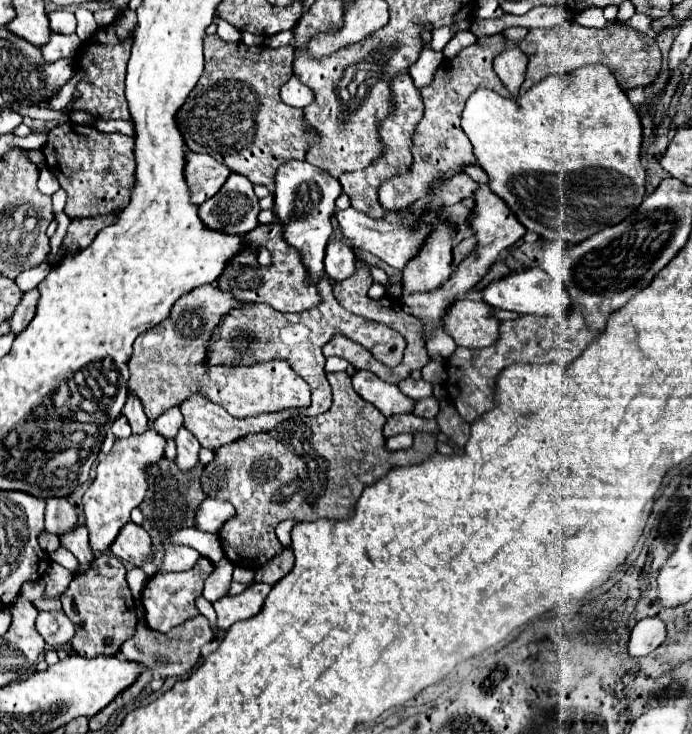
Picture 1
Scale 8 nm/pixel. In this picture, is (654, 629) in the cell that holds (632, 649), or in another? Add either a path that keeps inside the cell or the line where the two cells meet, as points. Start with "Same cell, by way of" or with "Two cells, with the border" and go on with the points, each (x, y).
Same cell, by way of (642, 637)

